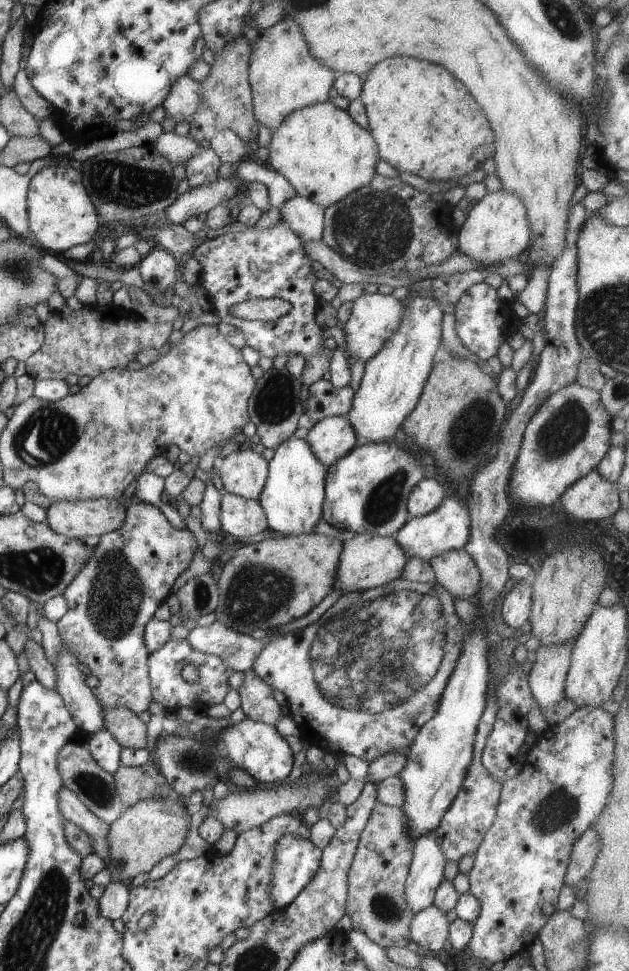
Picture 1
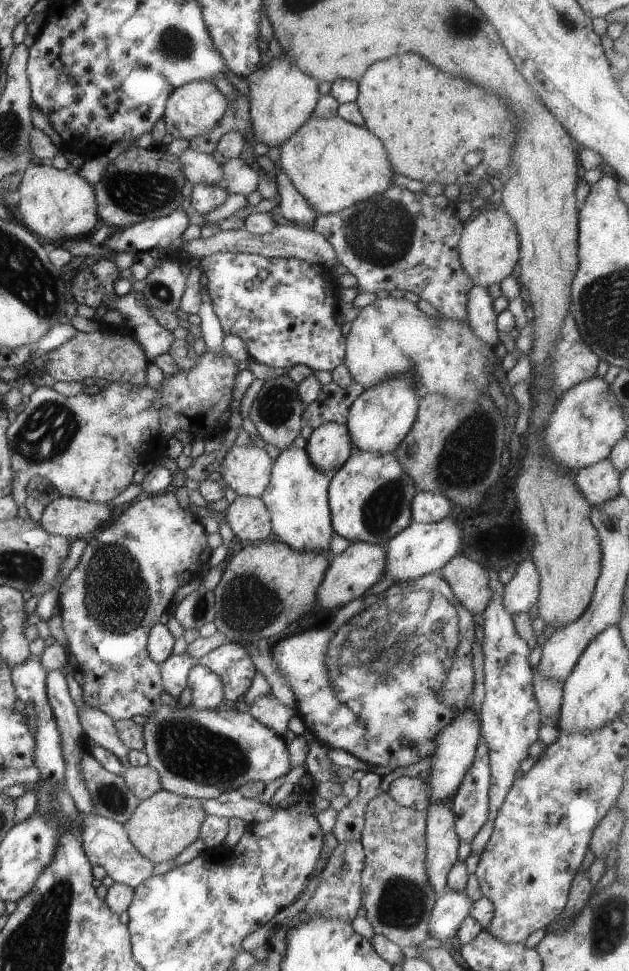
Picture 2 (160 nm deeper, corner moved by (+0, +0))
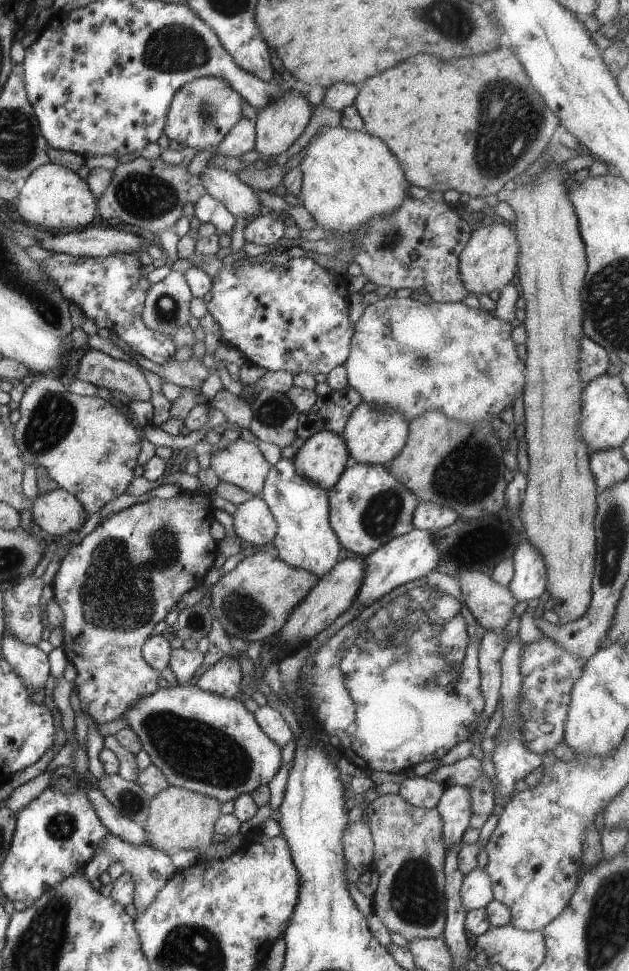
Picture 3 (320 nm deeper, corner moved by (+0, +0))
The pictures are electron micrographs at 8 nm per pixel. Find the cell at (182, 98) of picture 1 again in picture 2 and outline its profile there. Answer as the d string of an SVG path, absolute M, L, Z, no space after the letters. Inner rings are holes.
M196 80L182 84L167 97L163 113L164 127L173 139L190 141L214 129L226 111L227 105L228 100L211 81Z

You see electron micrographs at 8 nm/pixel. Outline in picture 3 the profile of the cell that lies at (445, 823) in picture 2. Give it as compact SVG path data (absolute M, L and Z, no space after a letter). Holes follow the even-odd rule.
M465 785L445 786L435 808L442 820L444 851L461 841L472 811L470 788Z

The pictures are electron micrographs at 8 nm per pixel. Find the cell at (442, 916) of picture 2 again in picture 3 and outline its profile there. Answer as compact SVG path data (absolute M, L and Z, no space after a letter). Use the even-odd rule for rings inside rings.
M473 867L460 884L459 896L466 910L484 907L492 898L492 884L485 867Z

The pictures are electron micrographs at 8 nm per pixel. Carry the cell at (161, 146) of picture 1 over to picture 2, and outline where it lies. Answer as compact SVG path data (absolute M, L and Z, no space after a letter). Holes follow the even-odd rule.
M185 149L176 156L181 165L181 172L192 185L205 184L224 188L221 165L211 155L197 154Z

